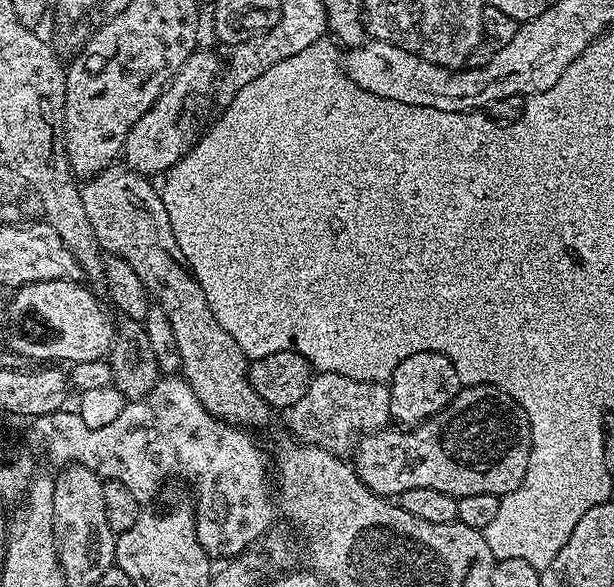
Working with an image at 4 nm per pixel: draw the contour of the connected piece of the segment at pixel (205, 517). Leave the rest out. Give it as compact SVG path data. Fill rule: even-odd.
M162 376L158 383L142 398L127 401L124 412L117 420L112 420L105 428L88 428L84 420L73 409L63 408L33 419L34 438L42 445L42 450L61 468L77 464L96 472L98 477L108 481L120 481L132 492L141 504L150 504L162 490L169 474L183 474L194 489L192 509L196 536L206 555L212 560L229 560L242 554L276 519L276 498L272 486L266 483L266 454L262 446L253 438L249 429L231 426L221 422L196 400L196 392L181 376Z

